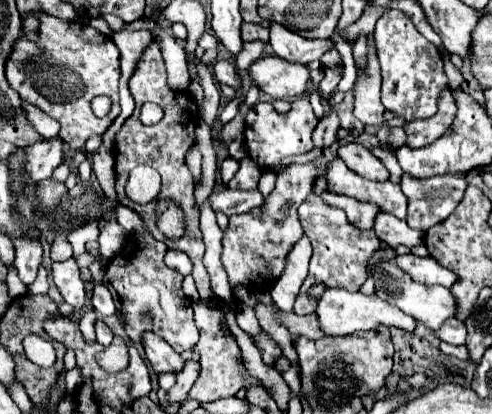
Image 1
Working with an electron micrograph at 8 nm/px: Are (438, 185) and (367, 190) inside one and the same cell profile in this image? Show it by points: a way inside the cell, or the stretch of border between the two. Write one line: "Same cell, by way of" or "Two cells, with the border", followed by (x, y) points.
Two cells, with the border (400, 186), (402, 192), (406, 195), (406, 198), (408, 199), (406, 219)

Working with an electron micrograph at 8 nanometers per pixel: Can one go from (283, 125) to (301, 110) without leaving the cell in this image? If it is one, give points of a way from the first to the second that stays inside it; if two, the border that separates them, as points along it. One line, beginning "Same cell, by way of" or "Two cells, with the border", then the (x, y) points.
Same cell, by way of (283, 129)

